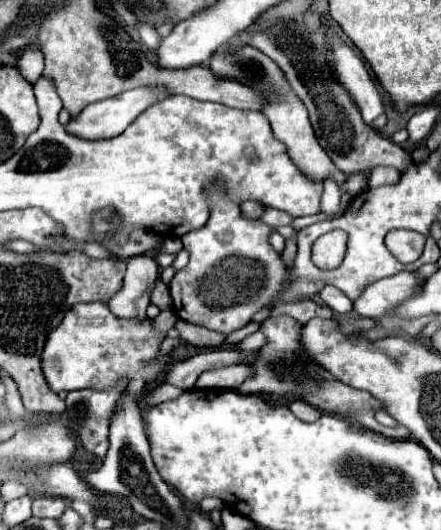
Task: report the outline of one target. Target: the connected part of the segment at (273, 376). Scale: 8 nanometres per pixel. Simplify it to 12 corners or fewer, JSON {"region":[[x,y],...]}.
{"region":[[265,319],[267,343],[237,391],[293,393],[319,411],[357,419],[385,437],[383,409],[307,357],[299,321]]}

